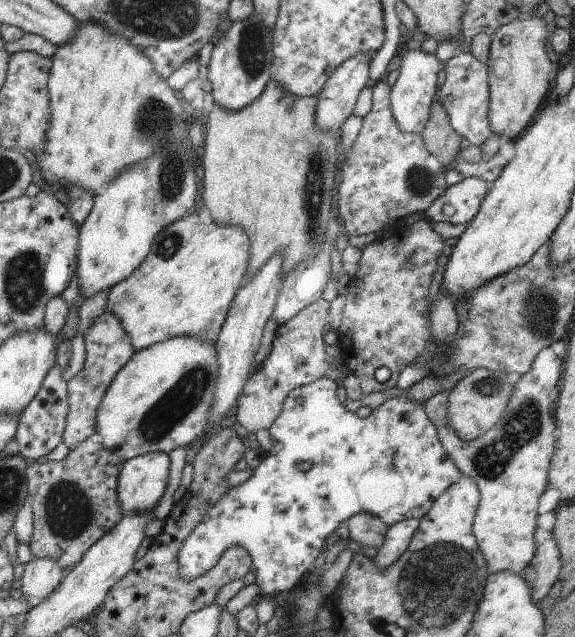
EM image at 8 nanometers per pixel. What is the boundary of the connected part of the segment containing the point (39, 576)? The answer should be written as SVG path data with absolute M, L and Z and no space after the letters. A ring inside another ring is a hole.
M33 557L32 561L24 566L20 589L23 595L39 602L60 585L65 573L54 560Z

